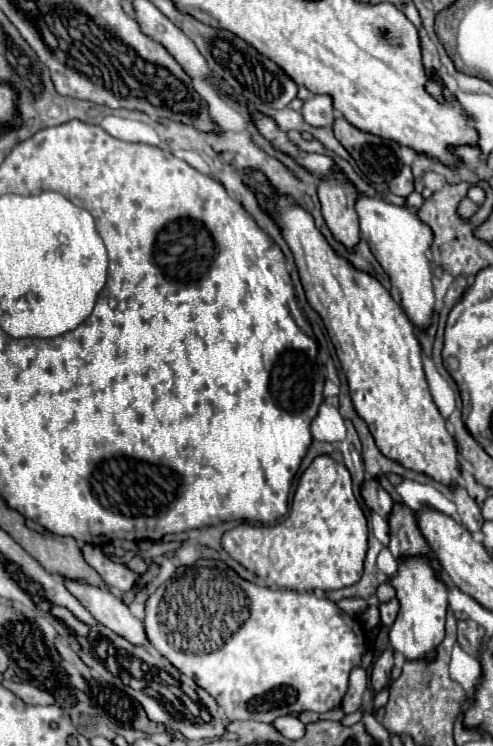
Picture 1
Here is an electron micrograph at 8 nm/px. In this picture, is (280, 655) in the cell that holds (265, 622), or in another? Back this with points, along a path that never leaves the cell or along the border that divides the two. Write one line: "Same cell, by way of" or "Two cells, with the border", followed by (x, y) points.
Same cell, by way of (280, 624)

